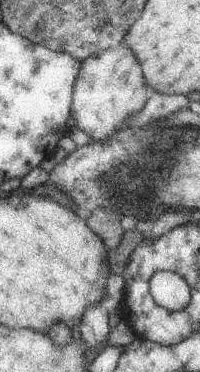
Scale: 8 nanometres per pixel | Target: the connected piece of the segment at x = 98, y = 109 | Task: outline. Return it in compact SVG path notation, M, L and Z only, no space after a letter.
M121 42L116 49L105 49L92 54L80 62L80 69L72 90L70 116L74 119L75 129L81 129L91 137L91 141L106 140L116 130L125 127L122 122L133 113L138 113L144 106L146 83L142 75L141 65L137 62L131 49Z

